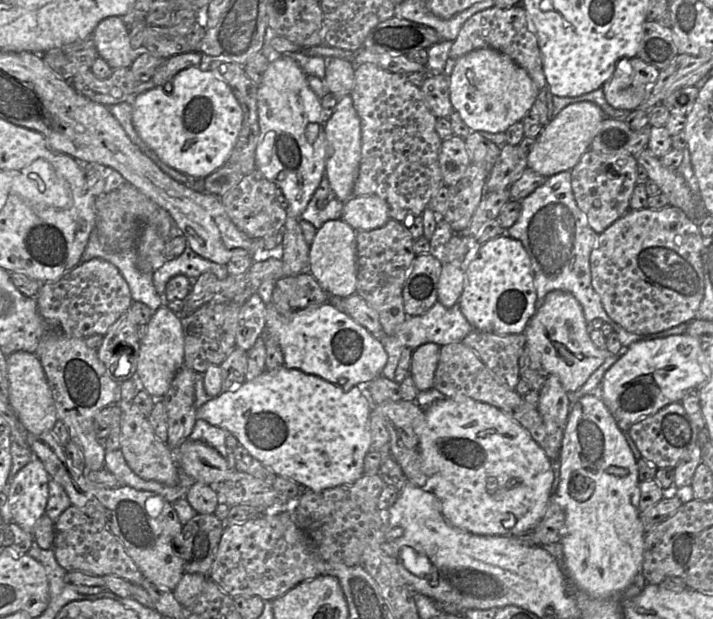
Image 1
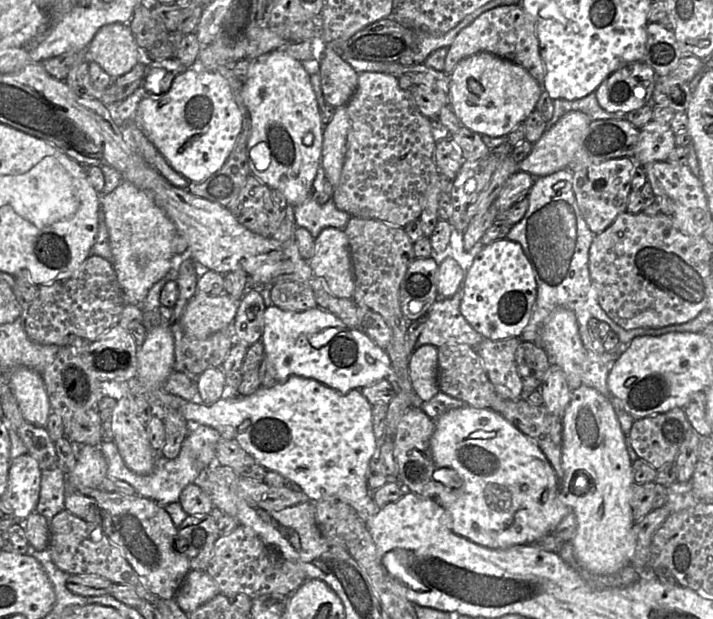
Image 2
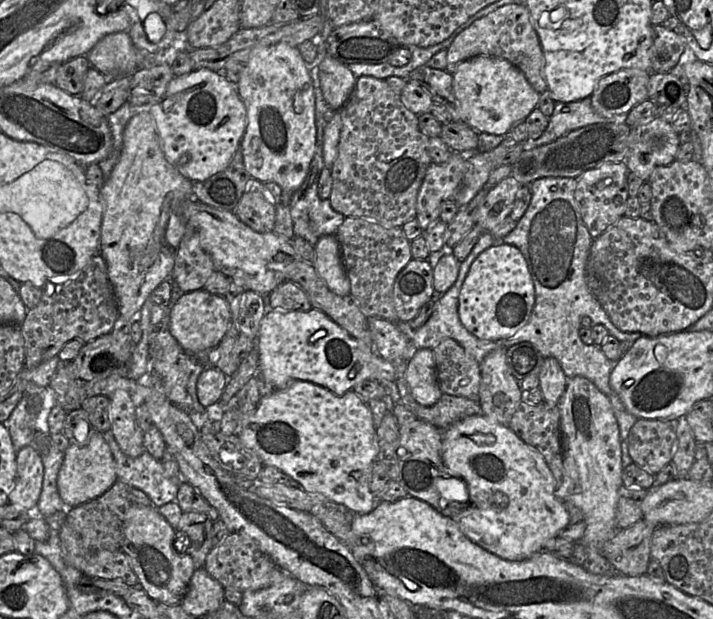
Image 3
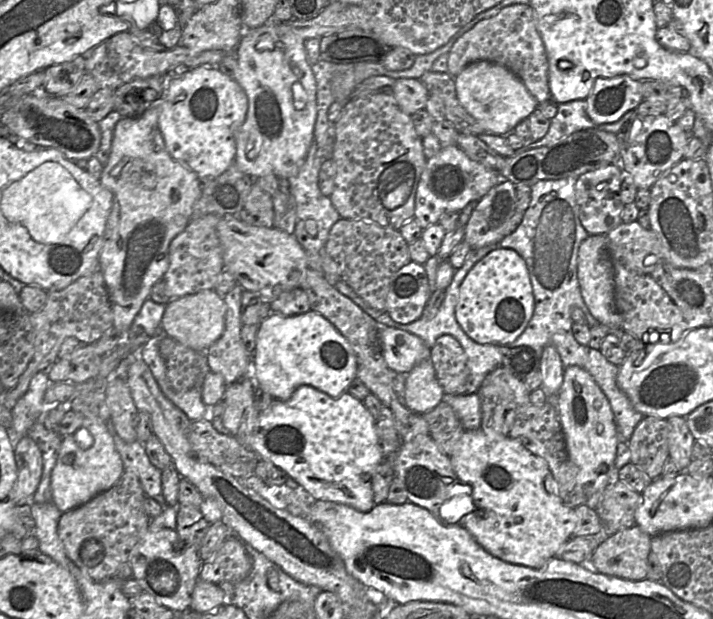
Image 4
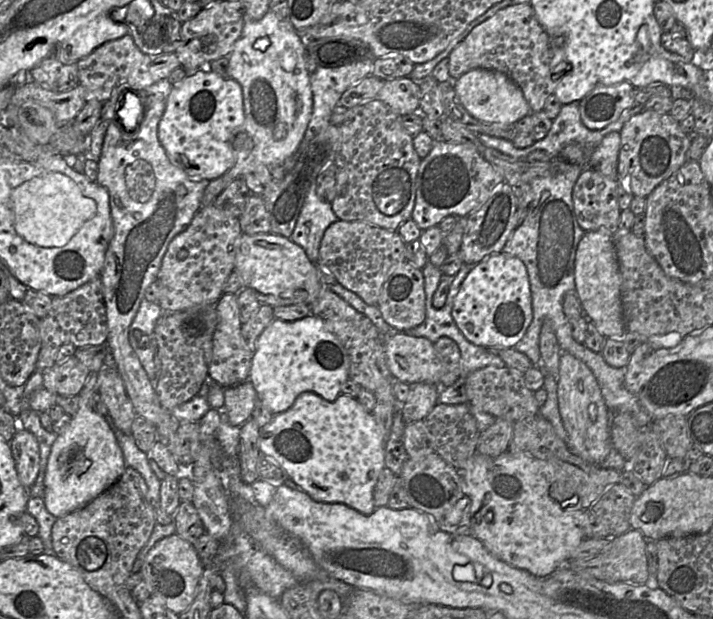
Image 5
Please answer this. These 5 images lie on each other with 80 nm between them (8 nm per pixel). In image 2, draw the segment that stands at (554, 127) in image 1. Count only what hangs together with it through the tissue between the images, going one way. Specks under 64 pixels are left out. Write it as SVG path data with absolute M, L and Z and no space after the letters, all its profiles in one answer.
M570 111L564 114L541 138L520 163L520 171L535 178L566 169L573 160L591 123L587 114Z

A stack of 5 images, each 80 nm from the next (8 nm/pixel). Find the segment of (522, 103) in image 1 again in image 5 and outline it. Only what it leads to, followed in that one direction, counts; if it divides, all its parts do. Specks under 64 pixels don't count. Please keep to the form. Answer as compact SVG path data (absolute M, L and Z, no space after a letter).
M475 68L455 80L460 103L474 118L485 123L514 124L531 114L522 90L506 74L490 69Z

